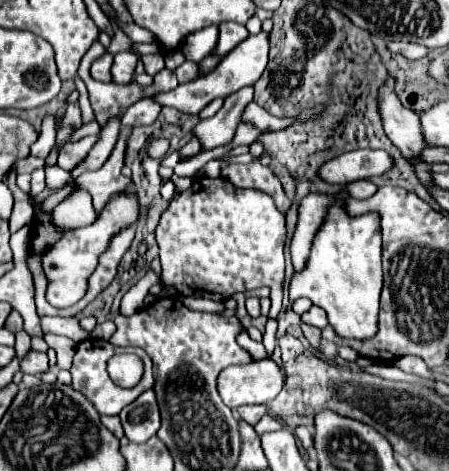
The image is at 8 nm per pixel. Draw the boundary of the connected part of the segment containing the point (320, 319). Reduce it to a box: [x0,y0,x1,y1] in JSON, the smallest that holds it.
[302,305,328,329]

